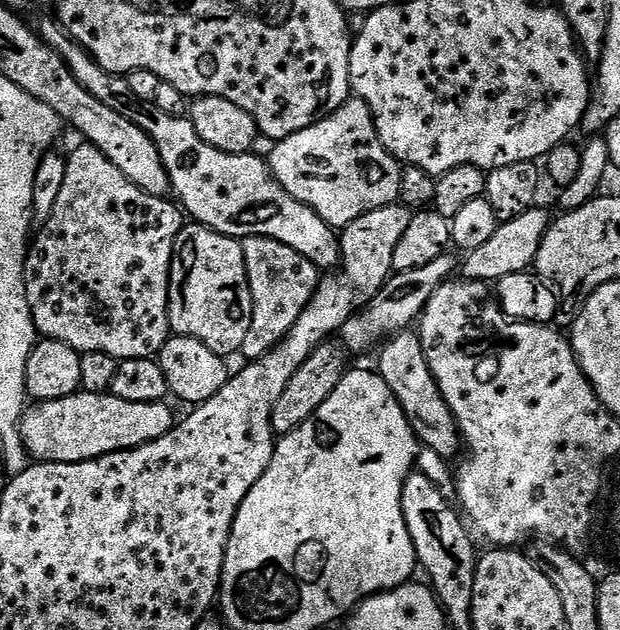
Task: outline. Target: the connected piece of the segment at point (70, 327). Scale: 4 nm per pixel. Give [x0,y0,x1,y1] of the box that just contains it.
[24,142,182,362]

